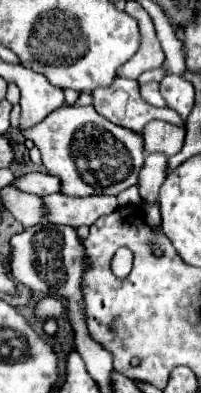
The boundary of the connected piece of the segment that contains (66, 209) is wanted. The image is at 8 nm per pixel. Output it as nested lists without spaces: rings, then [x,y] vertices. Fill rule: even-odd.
[[[52,194],[44,198],[48,204],[48,222],[52,224],[68,224],[68,226],[92,226],[96,218],[110,214],[118,208],[116,196],[66,196],[66,194]]]

